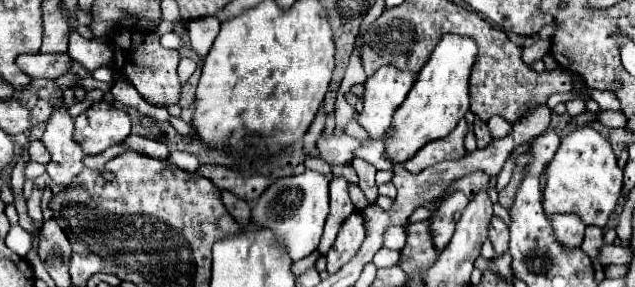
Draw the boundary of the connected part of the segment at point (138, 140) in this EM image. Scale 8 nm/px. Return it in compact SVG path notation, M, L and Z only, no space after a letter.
M131 133L123 143L127 143L133 151L139 151L143 155L149 155L153 159L167 159L169 157L169 149L159 143L155 137L147 137L147 135L139 135L139 133Z

